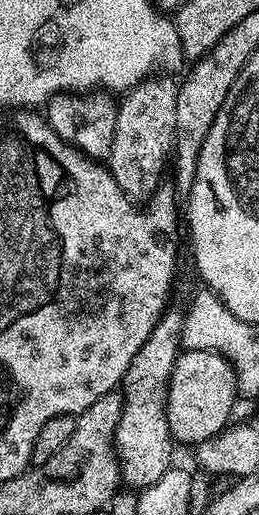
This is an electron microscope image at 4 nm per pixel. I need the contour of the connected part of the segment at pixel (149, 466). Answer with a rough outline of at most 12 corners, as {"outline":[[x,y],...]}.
{"outline":[[168,309],[130,361],[116,457],[132,489],[174,466],[168,386],[185,312]]}

